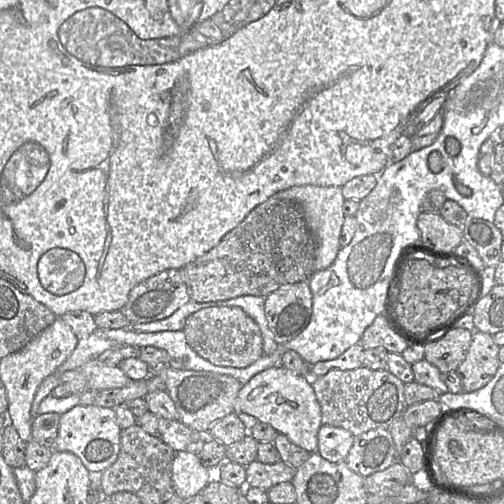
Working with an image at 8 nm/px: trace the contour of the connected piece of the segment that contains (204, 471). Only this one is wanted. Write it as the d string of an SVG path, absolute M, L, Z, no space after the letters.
M178 451L172 464L175 494L183 501L195 497L212 479L214 471L204 466L196 453Z

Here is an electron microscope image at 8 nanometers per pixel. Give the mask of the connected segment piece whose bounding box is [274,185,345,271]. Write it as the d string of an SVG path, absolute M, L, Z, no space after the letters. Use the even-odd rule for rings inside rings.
M302 185L282 190L274 195L276 198L284 198L294 201L302 210L305 222L315 240L316 250L314 267L315 271L328 268L336 259L340 250L339 237L345 215L341 187Z

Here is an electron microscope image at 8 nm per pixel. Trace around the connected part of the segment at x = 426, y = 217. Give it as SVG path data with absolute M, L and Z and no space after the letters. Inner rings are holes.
M422 211L417 218L420 242L436 250L454 250L462 242L461 227L448 223L438 212Z

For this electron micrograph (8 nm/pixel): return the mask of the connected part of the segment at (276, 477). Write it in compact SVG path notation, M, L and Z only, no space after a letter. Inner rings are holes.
M255 460L246 466L246 487L269 490L281 482L291 482L296 469L280 461L265 464Z

